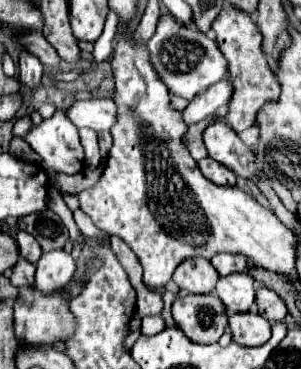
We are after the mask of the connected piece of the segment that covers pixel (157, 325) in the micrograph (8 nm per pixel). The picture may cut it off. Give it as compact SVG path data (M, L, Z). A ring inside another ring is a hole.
M148 316L148 318L142 320L142 332L144 332L146 336L148 336L148 334L156 336L156 334L160 334L164 328L166 328L166 326L164 326L164 320L162 320L162 318Z

